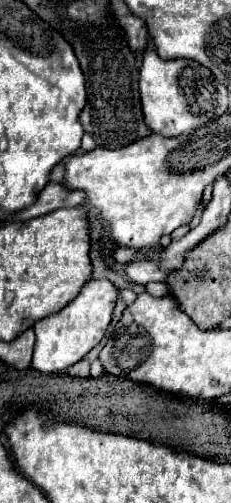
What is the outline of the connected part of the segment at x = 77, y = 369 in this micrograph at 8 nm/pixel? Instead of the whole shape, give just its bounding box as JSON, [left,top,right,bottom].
[66,360,90,378]

